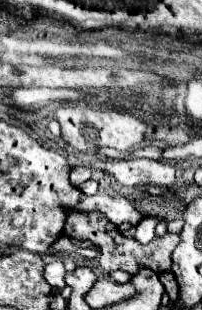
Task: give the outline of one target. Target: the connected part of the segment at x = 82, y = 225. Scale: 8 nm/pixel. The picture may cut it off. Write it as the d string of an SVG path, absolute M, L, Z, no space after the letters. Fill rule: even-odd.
M73 211L67 217L65 223L65 235L71 239L83 239L83 241L91 241L97 249L99 249L99 263L101 267L111 273L115 269L127 271L127 273L137 273L141 267L149 267L151 271L159 273L159 271L169 271L171 269L171 253L179 243L179 235L175 233L165 233L163 237L155 237L149 245L141 245L137 239L125 237L113 223L109 223L101 213L93 211L93 213L79 213Z

